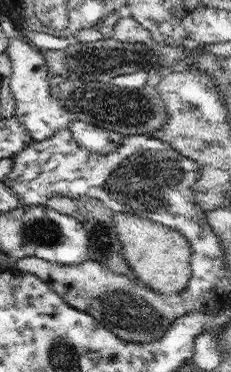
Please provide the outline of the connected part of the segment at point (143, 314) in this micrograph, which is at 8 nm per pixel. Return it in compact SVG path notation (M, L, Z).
M24 257L16 262L16 269L36 275L70 307L89 313L104 328L126 341L144 343L160 339L177 318L176 311L164 300L164 296L157 296L146 290L134 277L108 270L96 261L86 260L80 265L59 265L38 257Z

